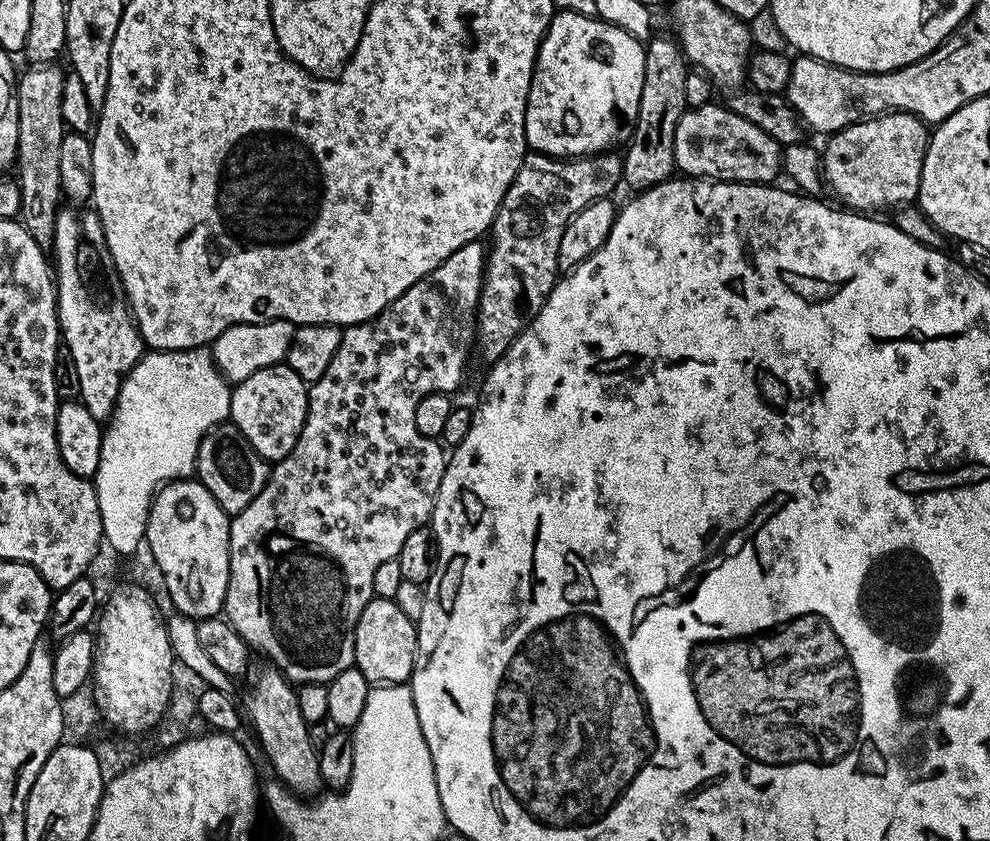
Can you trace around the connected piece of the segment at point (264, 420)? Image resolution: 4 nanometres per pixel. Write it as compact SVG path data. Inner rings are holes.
M287 363L271 364L232 388L230 410L231 423L243 434L246 442L258 450L263 460L275 462L286 458L298 442L298 434L308 413L308 388Z

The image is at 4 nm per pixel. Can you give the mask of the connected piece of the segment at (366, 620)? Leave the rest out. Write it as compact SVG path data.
M373 598L356 623L354 666L368 679L369 685L408 684L417 665L417 643L417 621L406 618L395 599Z

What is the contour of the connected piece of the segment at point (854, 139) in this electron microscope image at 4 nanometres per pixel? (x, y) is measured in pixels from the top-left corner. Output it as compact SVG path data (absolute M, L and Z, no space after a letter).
M885 112L883 116L870 116L859 120L841 132L833 132L827 137L828 145L822 148L822 167L824 183L836 196L845 200L847 207L864 214L876 214L879 208L895 210L908 206L919 197L922 182L922 166L926 158L929 125L909 112Z

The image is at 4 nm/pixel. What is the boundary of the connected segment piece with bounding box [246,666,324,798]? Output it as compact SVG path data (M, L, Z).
M271 666L256 676L248 692L246 716L256 727L256 736L264 747L264 756L273 768L275 779L281 780L295 795L301 798L316 798L321 795L324 783L318 770L320 753L308 740L308 723L298 710L297 689L289 680Z

